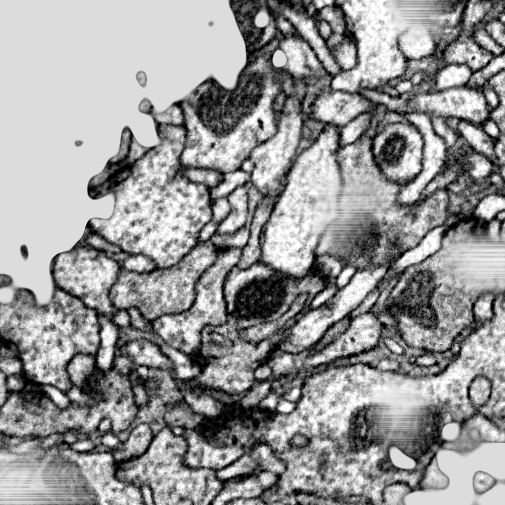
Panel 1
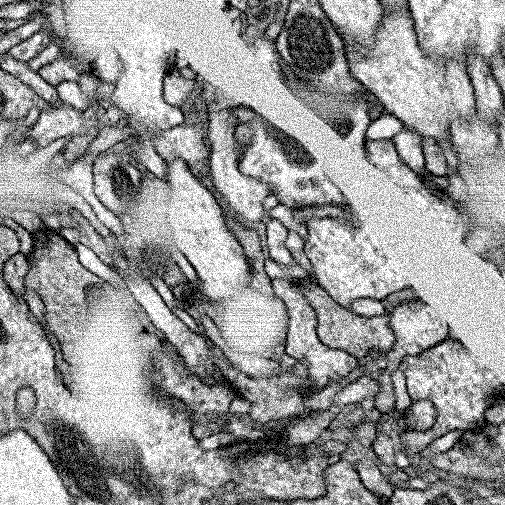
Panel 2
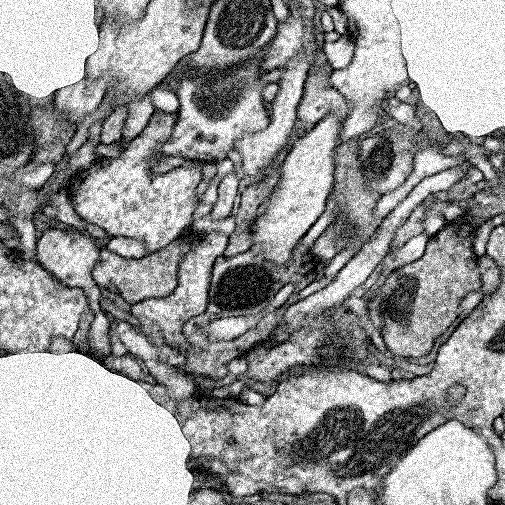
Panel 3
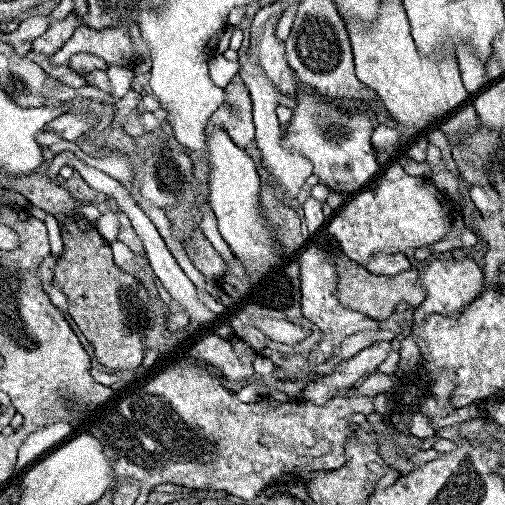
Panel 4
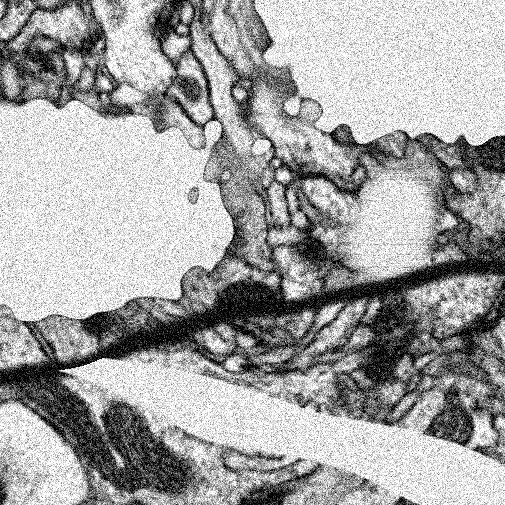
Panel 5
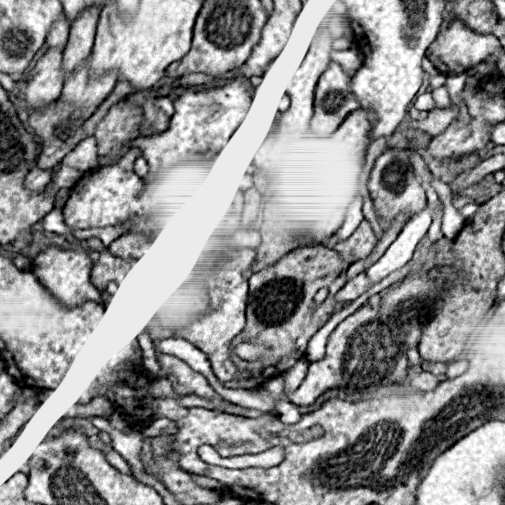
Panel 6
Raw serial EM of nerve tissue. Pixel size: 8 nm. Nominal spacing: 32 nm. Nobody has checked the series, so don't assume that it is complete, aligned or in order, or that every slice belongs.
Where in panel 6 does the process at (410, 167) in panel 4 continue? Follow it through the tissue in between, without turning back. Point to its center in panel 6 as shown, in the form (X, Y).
(203, 122)

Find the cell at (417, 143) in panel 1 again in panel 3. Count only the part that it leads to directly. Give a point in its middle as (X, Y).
(386, 161)

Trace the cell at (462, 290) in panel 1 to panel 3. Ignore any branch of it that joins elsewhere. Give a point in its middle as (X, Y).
(421, 302)

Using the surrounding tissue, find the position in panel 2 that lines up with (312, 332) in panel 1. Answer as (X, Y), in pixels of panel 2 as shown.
(194, 360)

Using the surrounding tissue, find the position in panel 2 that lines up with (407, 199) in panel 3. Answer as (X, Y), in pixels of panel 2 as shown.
(96, 217)

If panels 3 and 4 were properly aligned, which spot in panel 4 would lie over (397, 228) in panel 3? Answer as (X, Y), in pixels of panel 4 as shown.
(142, 237)

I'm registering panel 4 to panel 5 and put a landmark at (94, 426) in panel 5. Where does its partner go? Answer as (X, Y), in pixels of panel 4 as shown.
(121, 416)

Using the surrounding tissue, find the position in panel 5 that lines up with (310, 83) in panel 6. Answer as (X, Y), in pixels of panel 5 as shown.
(211, 72)

